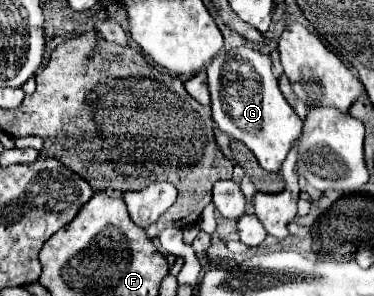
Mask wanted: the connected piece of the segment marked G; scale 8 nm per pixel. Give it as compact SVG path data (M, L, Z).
M239 46L219 52L207 66L211 112L217 128L231 138L243 142L267 172L279 172L287 152L301 134L301 118L285 102L277 78L273 74L273 60L251 46Z

